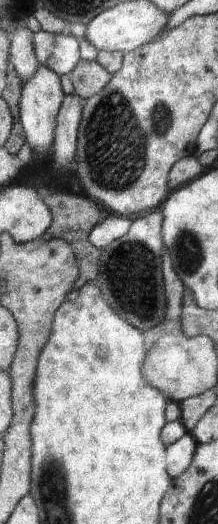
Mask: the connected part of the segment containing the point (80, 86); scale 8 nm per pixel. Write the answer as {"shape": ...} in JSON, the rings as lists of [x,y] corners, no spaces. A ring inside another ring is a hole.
{"shape":[[[81,60],[67,76],[72,82],[75,94],[83,101],[98,94],[112,78],[97,60],[92,62]]]}

